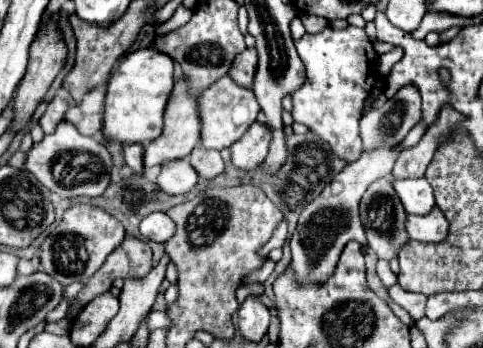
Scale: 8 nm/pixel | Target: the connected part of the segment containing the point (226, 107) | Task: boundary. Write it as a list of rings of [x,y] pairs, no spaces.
[[[227,75],[215,81],[197,97],[197,107],[201,119],[201,145],[205,149],[217,149],[217,151],[231,147],[249,129],[249,125],[257,119],[259,113],[259,103],[253,91],[233,83],[231,77]]]

